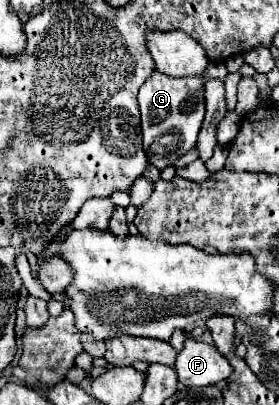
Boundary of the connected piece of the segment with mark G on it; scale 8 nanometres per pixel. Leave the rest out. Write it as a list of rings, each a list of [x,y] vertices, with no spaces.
[[[211,62],[201,76],[171,78],[155,70],[151,78],[143,82],[143,86],[139,88],[137,100],[139,100],[139,110],[141,110],[143,148],[149,158],[149,164],[163,170],[195,146],[203,116],[205,116],[205,98],[203,98],[205,82],[211,78],[225,80],[227,74],[229,72],[223,62]]]

